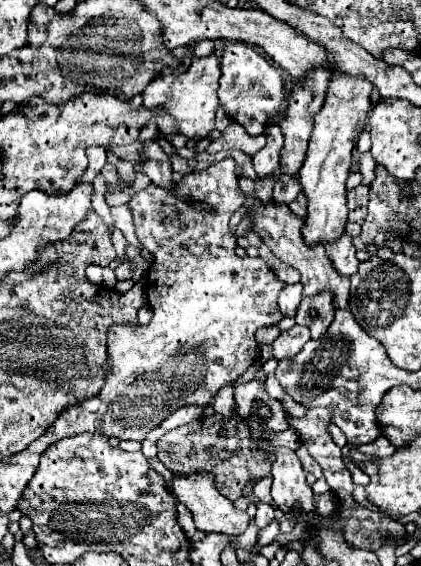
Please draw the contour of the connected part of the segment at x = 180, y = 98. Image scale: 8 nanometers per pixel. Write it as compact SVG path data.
M194 58L186 74L168 74L154 78L142 92L144 108L162 108L176 120L176 132L188 140L202 140L214 130L214 112L218 106L218 76L220 62L218 58Z

